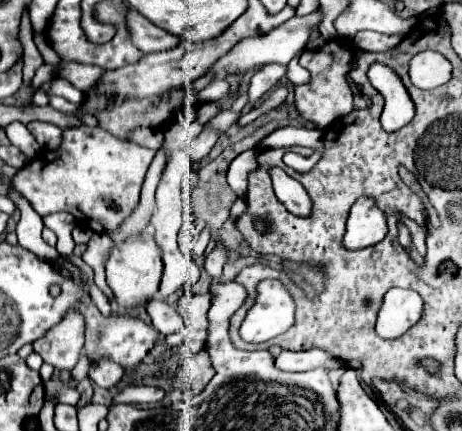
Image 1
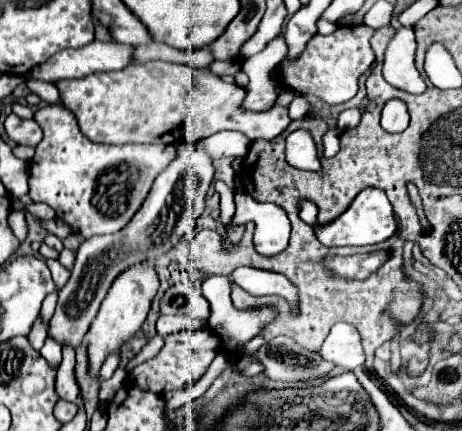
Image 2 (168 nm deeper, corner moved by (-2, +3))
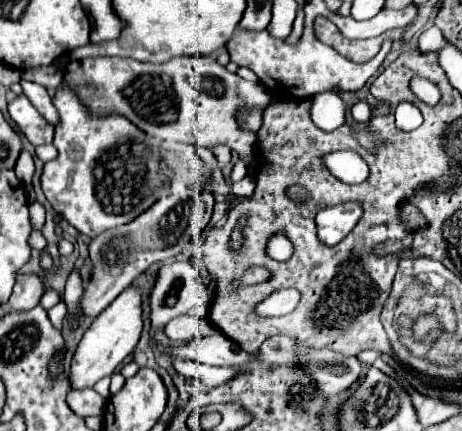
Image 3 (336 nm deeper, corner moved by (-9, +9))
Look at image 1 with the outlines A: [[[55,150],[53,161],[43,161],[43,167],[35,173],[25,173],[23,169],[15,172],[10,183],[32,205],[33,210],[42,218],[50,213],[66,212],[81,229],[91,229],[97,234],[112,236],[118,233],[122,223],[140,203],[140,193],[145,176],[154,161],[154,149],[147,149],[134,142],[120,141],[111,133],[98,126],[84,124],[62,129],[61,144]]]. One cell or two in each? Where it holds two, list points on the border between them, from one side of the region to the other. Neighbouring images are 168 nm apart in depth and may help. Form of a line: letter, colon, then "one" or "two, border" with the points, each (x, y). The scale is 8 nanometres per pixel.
A: one

